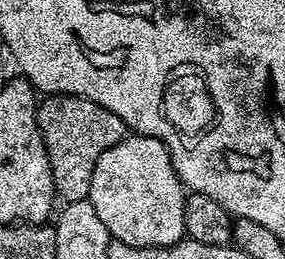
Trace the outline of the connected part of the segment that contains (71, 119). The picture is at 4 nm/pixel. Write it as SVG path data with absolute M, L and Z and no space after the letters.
M71 94L43 97L38 103L38 127L52 164L54 193L66 204L89 199L96 160L100 160L100 155L108 152L112 144L120 144L120 140L128 134L128 127L120 116L116 116L116 112L108 112L108 108L92 100Z

